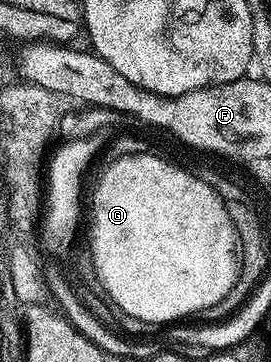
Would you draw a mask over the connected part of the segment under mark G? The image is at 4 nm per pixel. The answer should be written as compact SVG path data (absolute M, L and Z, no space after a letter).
M152 152L142 154L126 154L113 157L112 163L100 174L96 187L92 190L92 266L96 269L96 278L100 286L112 297L112 302L124 314L137 318L140 322L176 322L179 318L188 320L191 316L199 315L200 310L210 308L222 300L230 288L234 287L240 272L238 257L238 239L234 224L228 215L228 208L218 191L204 183L183 165L175 166L164 158Z

